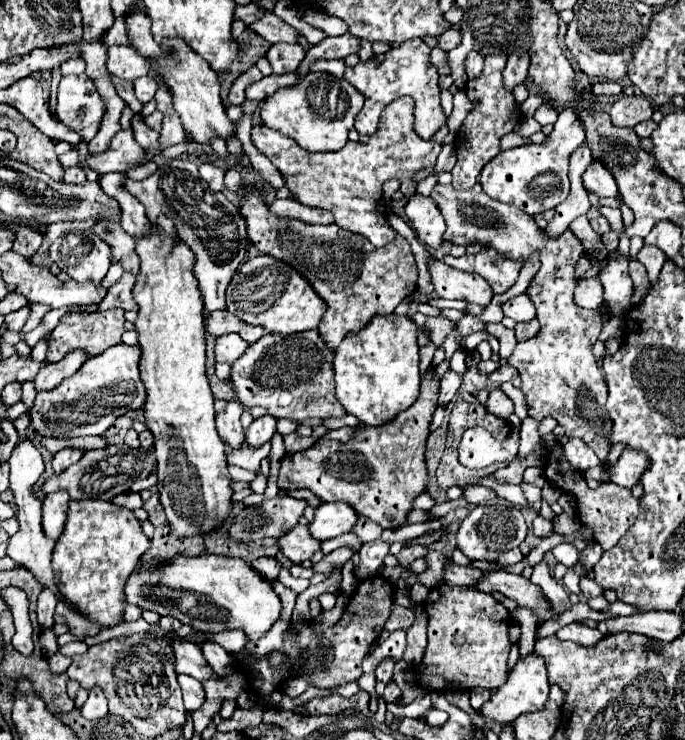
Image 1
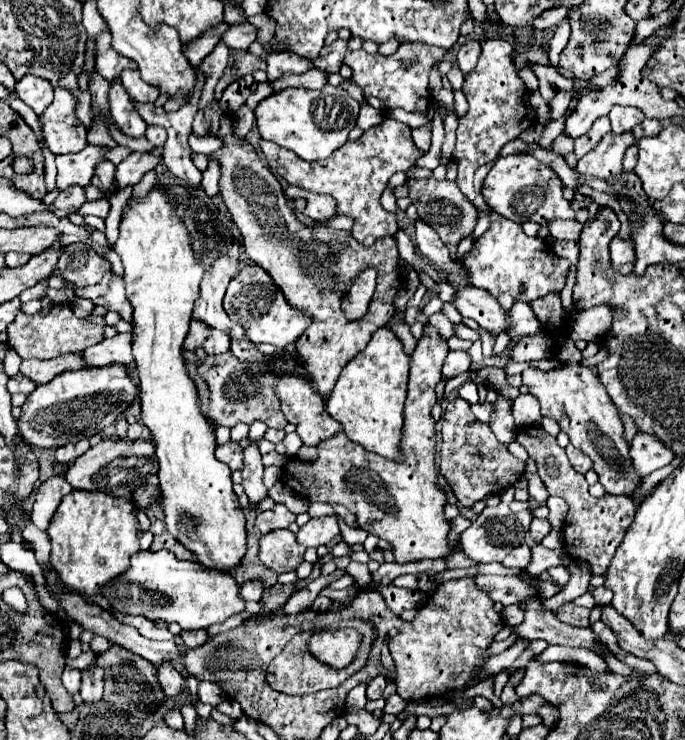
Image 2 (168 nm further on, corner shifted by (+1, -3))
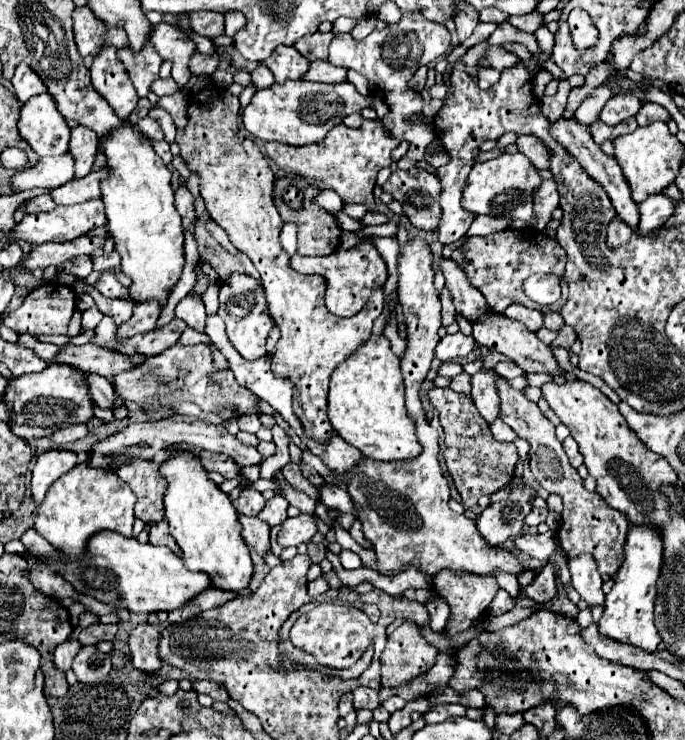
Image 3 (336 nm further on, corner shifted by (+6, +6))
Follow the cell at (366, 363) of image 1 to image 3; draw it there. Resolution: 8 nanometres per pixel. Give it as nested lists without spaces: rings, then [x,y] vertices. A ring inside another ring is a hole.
[[[372,334],[346,362],[332,372],[328,418],[332,428],[368,458],[410,460],[420,454],[414,422],[404,408],[400,358],[392,352],[390,340],[384,334]]]

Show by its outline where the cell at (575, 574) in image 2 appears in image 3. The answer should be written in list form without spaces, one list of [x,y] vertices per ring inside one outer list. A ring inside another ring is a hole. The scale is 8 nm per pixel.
[[[500,572],[496,576],[496,580],[500,588],[506,590],[510,594],[513,601],[515,601],[518,597],[520,588],[519,582],[516,578],[516,576],[507,572]]]

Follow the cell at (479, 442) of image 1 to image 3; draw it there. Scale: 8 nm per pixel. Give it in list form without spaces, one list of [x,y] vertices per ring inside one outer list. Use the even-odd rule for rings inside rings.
[[[488,368],[472,376],[472,400],[482,418],[492,424],[500,416],[500,396],[496,388],[496,370]]]

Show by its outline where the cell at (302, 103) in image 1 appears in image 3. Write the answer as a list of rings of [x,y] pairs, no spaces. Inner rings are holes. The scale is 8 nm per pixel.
[[[288,80],[284,84],[272,84],[270,88],[258,90],[252,102],[242,112],[244,128],[260,140],[276,140],[290,146],[316,144],[326,138],[326,134],[342,124],[342,120],[354,112],[368,106],[366,98],[356,92],[350,82],[340,84],[318,84]]]

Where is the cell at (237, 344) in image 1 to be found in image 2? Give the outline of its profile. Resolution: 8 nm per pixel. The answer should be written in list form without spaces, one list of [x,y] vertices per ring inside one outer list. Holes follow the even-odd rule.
[[[209,329],[209,339],[205,339],[203,349],[205,349],[209,355],[225,353],[225,351],[229,351],[229,337],[227,337],[223,331]]]

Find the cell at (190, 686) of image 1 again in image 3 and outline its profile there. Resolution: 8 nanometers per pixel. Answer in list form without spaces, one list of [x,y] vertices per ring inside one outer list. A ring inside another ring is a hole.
[[[140,624],[130,632],[130,652],[132,652],[132,664],[134,668],[154,674],[162,668],[164,662],[160,662],[158,656],[158,642],[160,632],[156,626]]]

